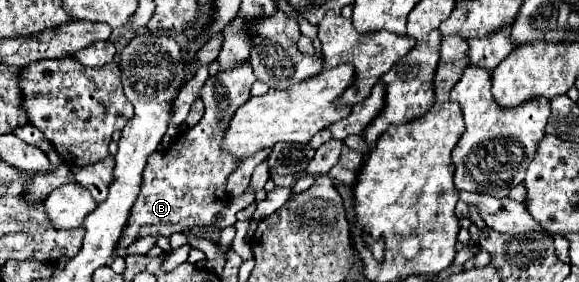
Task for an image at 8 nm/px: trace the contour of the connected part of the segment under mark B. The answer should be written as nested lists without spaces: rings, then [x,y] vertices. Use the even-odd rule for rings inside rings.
[[[249,59],[233,69],[217,71],[213,79],[205,81],[201,89],[201,101],[205,103],[203,119],[189,131],[183,131],[167,151],[155,151],[149,155],[143,169],[143,187],[135,207],[131,209],[131,223],[127,223],[127,231],[123,231],[123,243],[119,243],[117,255],[125,257],[125,247],[137,237],[169,237],[171,233],[181,233],[195,225],[203,227],[217,219],[229,199],[225,193],[225,181],[239,165],[237,159],[231,159],[231,155],[219,151],[221,135],[235,109],[249,99],[249,89],[253,83],[255,75]]]

